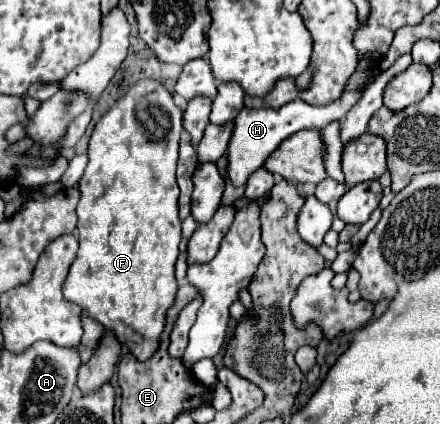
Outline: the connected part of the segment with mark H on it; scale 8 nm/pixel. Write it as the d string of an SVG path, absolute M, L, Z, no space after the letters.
M373 69L373 73L369 75L369 79L365 81L363 87L359 87L357 91L343 91L343 95L337 101L329 103L327 107L313 107L313 105L305 103L303 99L295 99L279 109L271 109L271 107L247 109L245 107L235 119L235 129L233 129L233 135L229 141L229 149L227 149L227 177L229 177L229 181L235 187L245 185L249 175L255 173L257 169L261 169L265 159L277 149L277 145L281 145L281 141L291 137L293 133L303 131L303 129L319 129L321 131L321 129L325 129L327 123L341 121L347 115L347 111L361 99L363 91L377 79L377 75L379 75L379 71Z

